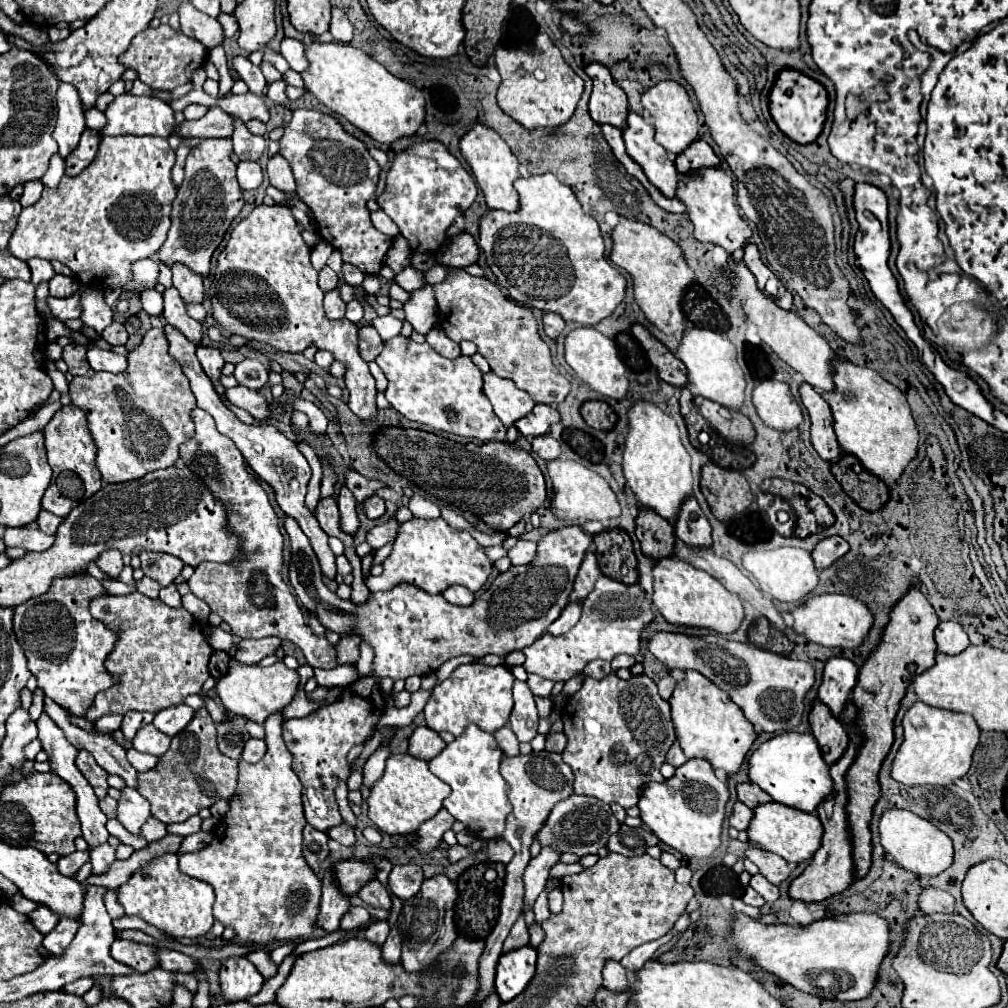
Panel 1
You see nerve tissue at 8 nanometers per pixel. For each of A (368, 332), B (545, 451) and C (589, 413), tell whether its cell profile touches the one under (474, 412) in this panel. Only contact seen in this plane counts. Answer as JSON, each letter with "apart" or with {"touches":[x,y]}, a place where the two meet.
{"A":{"touches":[381,351]},"B":"apart","C":"apart"}

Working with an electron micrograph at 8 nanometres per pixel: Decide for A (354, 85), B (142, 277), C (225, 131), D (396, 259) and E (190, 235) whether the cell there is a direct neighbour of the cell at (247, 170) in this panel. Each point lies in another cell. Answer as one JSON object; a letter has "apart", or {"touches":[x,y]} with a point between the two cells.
{"A":"apart","B":"apart","C":"apart","D":"apart","E":{"touches":[237,179]}}

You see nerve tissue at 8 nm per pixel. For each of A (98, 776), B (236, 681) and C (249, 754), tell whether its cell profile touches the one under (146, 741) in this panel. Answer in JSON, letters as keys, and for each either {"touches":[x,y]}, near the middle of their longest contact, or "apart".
{"A":"apart","B":"apart","C":"apart"}

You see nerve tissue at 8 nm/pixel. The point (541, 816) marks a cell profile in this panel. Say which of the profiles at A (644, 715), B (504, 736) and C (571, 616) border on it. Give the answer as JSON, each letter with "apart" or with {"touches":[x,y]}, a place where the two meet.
{"A":{"touches":[571,771]},"B":{"touches":[511,756]},"C":"apart"}

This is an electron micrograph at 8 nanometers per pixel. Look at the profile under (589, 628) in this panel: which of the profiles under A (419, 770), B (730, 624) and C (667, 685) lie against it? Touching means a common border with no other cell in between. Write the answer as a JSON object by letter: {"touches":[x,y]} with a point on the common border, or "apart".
{"A":"apart","B":{"touches":[652,604]},"C":"apart"}

